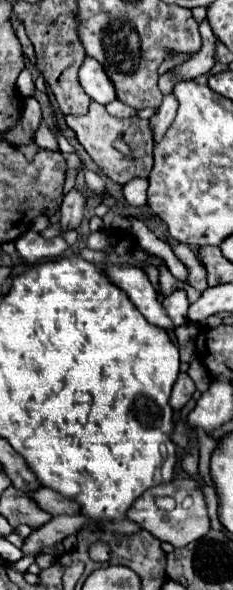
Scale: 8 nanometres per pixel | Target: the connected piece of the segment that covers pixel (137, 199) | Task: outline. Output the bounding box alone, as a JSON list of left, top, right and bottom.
[123,178,147,206]

